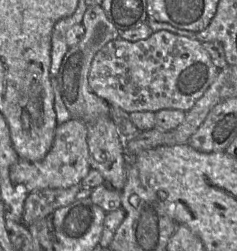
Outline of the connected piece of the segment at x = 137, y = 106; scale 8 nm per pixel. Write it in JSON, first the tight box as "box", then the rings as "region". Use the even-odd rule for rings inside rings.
{"box":[88,30,218,113],"region":[[[160,30],[136,42],[121,38],[109,41],[95,54],[88,80],[97,96],[128,113],[156,113],[164,109],[187,112],[212,84],[218,72],[199,40]]]}

